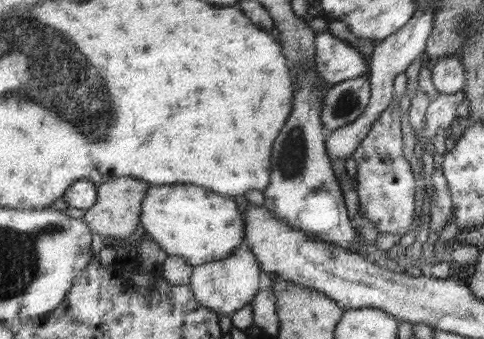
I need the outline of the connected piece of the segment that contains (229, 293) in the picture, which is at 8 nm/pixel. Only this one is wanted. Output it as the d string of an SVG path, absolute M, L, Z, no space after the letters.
M243 243L227 259L194 266L188 284L194 291L195 299L203 307L215 311L217 315L231 316L231 313L235 313L235 311L239 311L239 309L243 309L245 305L251 303L251 299L257 295L259 277L261 277L259 264L254 252L251 251L246 243Z

